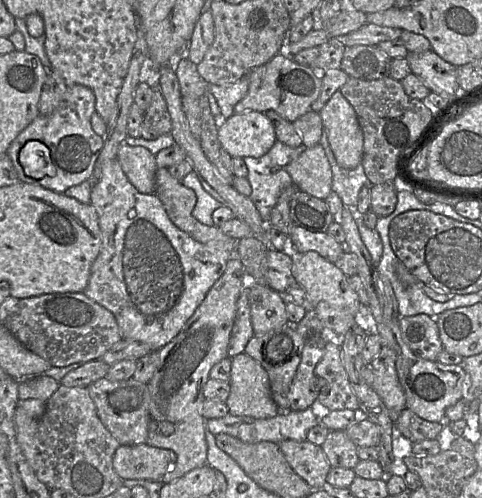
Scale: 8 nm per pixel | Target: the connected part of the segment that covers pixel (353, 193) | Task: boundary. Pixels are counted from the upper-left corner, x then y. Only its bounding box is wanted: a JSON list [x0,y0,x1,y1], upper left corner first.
[319,129,371,210]

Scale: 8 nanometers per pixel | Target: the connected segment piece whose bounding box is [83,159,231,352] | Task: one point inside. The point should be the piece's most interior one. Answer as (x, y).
(152, 276)

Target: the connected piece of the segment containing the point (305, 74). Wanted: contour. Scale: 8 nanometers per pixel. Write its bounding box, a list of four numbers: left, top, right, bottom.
[234,54,323,122]

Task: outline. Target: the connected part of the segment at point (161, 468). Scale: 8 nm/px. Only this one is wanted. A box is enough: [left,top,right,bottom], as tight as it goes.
[113,444,176,482]

